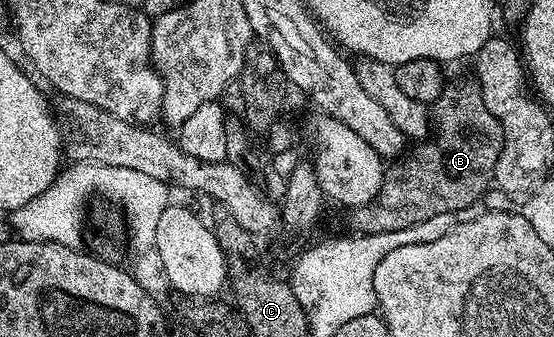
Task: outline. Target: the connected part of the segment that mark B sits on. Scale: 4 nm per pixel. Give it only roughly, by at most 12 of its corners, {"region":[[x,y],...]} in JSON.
{"region":[[477,78],[432,104],[438,139],[385,167],[355,235],[400,232],[487,197],[502,122]]}

